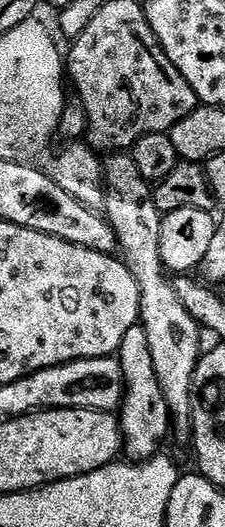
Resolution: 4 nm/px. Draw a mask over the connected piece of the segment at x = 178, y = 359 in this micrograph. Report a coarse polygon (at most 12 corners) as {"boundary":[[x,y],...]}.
{"boundary":[[102,159],[102,207],[139,285],[174,437],[191,438],[201,327],[161,258],[152,183]]}

